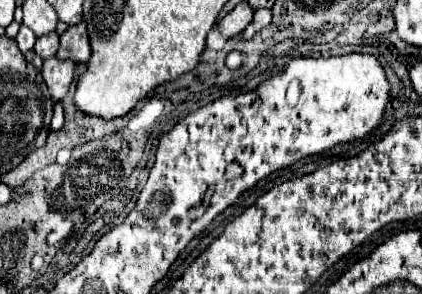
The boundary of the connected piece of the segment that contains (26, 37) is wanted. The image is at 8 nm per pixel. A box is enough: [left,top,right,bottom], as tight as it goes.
[16,25,36,53]

